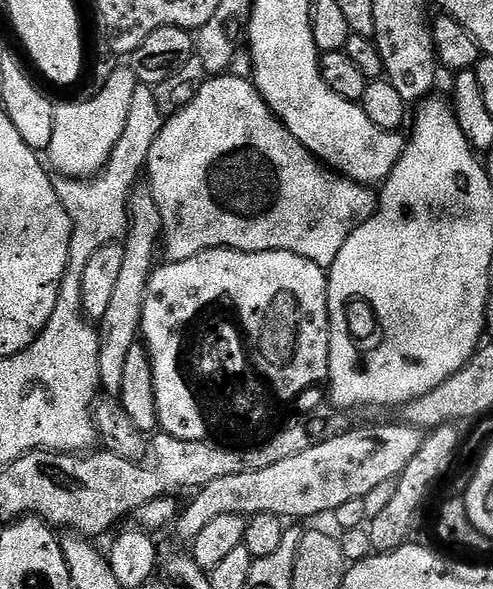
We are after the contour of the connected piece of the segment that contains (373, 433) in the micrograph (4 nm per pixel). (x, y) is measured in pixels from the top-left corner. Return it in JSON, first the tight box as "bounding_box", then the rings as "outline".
{"bounding_box":[174,425,425,543],"outline":[[[368,425],[365,429],[352,429],[340,433],[334,439],[326,439],[322,443],[312,445],[310,451],[302,451],[298,455],[290,455],[278,463],[270,463],[270,467],[247,469],[238,475],[218,475],[210,479],[210,483],[201,485],[191,494],[192,502],[179,510],[174,522],[174,530],[185,543],[196,540],[198,535],[218,515],[238,515],[250,518],[263,513],[273,513],[285,519],[291,517],[316,517],[319,513],[335,514],[336,509],[352,499],[364,498],[378,487],[378,483],[395,482],[402,470],[408,466],[410,459],[418,455],[424,446],[425,434],[412,425]]]}

